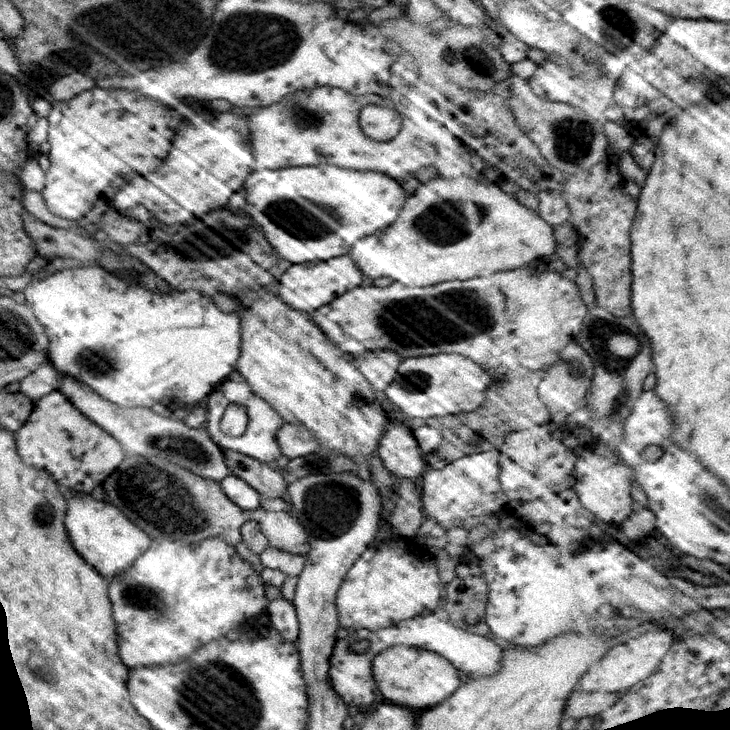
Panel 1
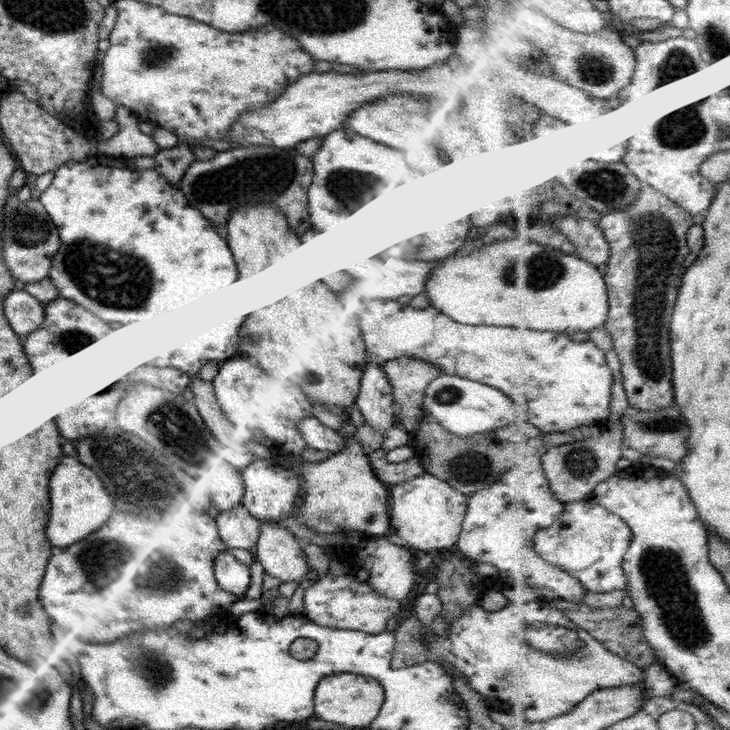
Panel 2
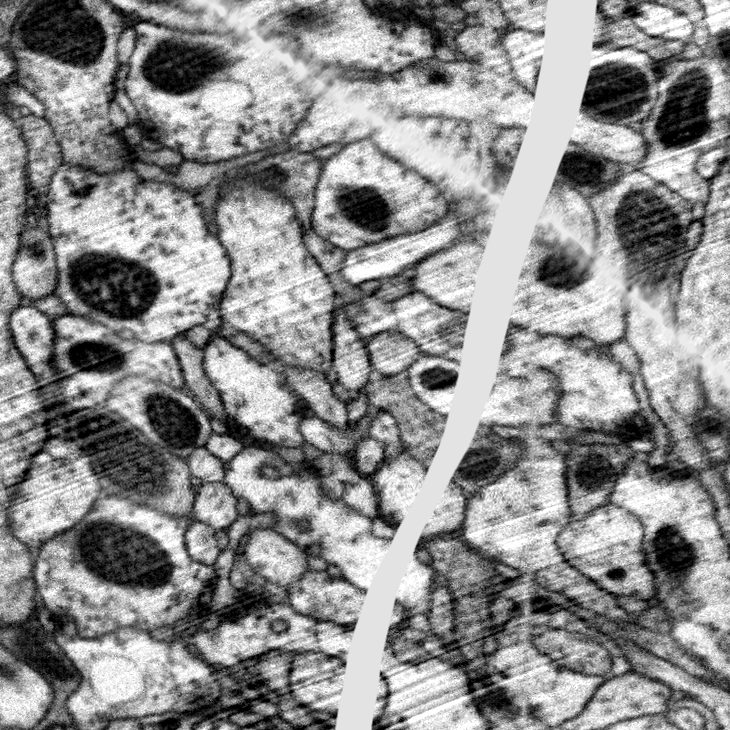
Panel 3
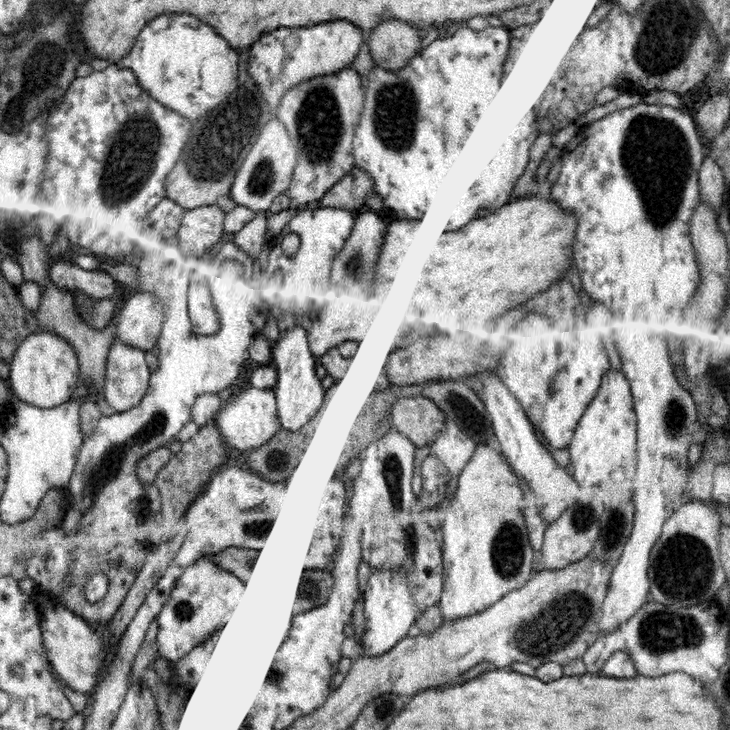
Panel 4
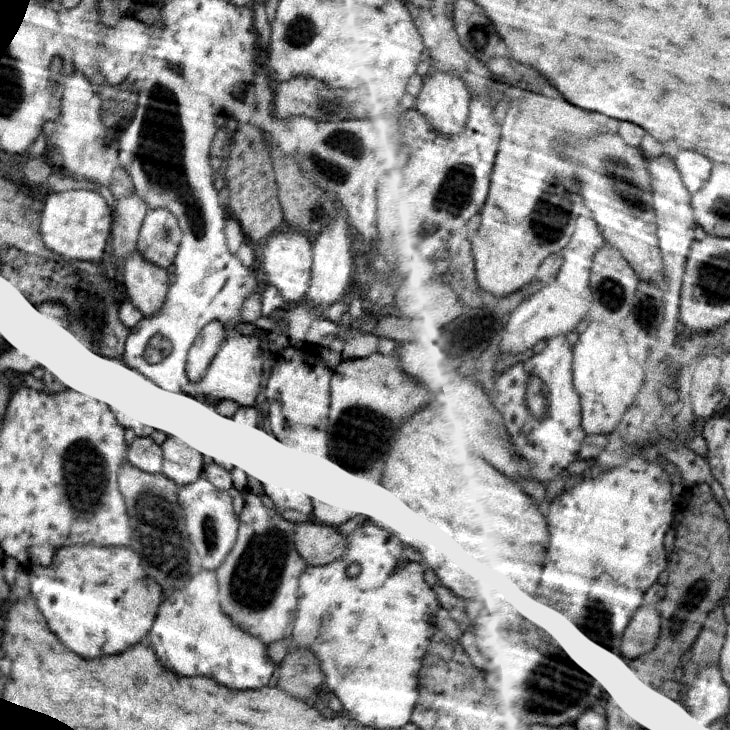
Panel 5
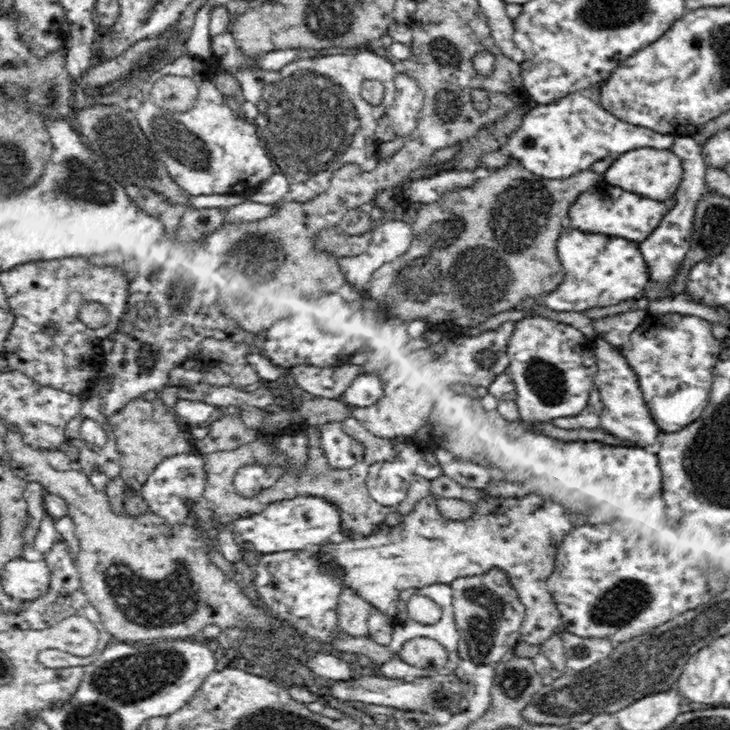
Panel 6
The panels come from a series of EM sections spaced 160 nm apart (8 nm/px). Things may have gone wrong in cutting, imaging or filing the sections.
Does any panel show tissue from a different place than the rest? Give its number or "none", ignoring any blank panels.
6

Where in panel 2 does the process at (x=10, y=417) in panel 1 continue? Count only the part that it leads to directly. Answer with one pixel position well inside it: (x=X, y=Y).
(x=24, y=313)

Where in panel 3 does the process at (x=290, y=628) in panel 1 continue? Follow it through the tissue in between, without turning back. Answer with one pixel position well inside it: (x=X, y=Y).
(x=200, y=538)

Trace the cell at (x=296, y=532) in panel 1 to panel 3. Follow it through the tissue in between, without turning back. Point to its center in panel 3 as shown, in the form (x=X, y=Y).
(x=269, y=555)

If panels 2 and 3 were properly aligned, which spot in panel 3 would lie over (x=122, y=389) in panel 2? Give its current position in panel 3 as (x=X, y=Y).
(x=106, y=365)

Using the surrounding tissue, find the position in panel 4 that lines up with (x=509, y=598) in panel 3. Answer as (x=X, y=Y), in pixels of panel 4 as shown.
(x=155, y=514)

